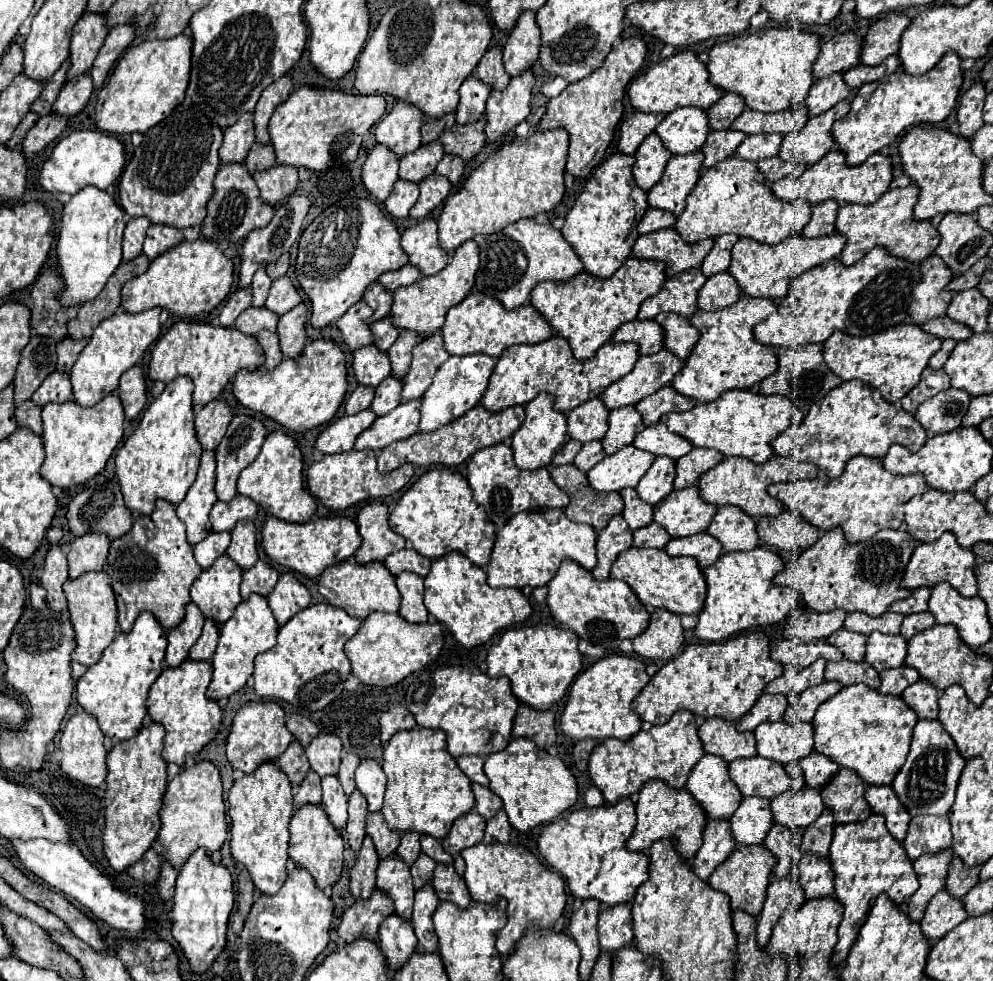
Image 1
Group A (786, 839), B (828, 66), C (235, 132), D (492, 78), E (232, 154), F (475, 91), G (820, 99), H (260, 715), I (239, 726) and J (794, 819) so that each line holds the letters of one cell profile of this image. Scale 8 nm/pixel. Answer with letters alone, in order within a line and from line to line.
A
B
C E
D
F
G
H I
J

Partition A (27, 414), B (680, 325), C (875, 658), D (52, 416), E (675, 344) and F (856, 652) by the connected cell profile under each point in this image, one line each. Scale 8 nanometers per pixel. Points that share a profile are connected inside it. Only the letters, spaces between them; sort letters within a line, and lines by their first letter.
A
B E
C
D
F

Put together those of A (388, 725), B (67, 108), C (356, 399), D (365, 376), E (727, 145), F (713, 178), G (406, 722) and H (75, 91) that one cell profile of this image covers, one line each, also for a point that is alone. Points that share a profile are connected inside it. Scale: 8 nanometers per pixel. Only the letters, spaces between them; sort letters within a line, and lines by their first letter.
A G
B H
C
D
E
F

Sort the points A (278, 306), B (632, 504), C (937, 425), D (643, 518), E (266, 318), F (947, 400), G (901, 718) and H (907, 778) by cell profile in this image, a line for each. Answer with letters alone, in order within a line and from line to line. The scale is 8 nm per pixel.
A
B D
C F
E
G
H

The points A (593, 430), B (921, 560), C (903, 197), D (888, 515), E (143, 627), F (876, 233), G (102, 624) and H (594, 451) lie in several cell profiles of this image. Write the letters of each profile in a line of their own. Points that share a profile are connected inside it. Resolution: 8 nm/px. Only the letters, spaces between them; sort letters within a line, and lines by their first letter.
A
B
C F
D
E
G
H

